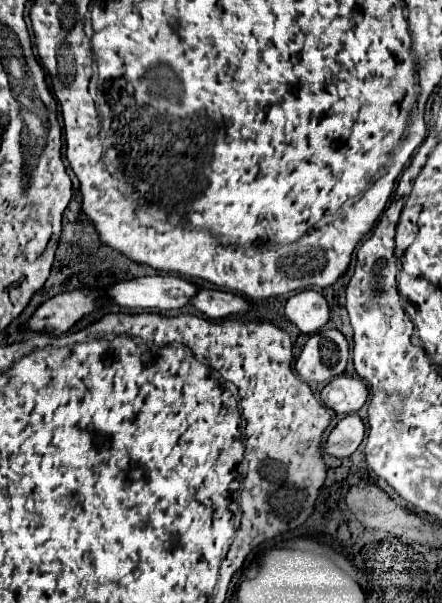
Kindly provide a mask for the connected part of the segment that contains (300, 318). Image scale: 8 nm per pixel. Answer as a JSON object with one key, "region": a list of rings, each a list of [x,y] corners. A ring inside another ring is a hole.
{"region":[[[299,291],[289,297],[285,315],[299,327],[301,333],[315,333],[329,321],[329,305],[317,291]]]}

